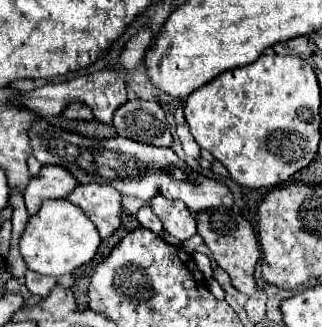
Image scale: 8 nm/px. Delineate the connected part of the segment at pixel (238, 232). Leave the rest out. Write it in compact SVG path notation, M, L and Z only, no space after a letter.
M212 208L198 214L198 234L204 238L204 244L212 250L216 264L228 272L232 286L242 294L254 294L258 290L256 278L254 278L254 266L260 258L260 244L256 240L252 224L240 216L234 214L228 208Z

